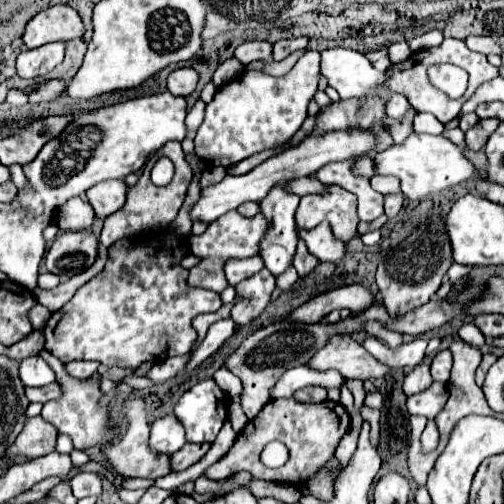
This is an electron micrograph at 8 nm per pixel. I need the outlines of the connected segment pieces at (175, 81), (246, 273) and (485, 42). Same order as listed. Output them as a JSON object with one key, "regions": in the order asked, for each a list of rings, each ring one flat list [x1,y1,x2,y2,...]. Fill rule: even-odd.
{"regions":[[[191,67,175,69,175,71,169,73,169,77,167,77,167,89,169,89,173,95,187,97,189,93,193,93,197,81,199,81,199,75,197,75,195,69,191,69]],[[259,255,255,257,245,257,245,259,227,259,225,261,225,277,229,285,237,285,245,277,251,277,251,273,257,273,263,269,263,259]],[[477,35,477,37,467,37,465,39,465,45,471,49,471,51,477,51,477,53,483,53,483,55,491,55,491,53,497,53,501,55,503,49,495,43,493,37,489,35]]]}

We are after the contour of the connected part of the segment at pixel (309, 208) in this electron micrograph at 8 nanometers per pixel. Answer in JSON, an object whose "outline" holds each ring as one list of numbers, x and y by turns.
{"outline":[[327,185,325,191,319,193,319,195,305,195,305,197,301,197,301,203,299,203,297,213,295,213,297,229,313,229,321,221,327,221,331,225,333,235,339,241,349,243,357,235,357,223,359,223,359,217,357,217,357,197,353,193,349,193,349,191,345,191,339,185]]}

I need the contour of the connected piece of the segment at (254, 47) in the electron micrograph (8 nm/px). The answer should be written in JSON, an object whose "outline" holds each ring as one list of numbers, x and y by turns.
{"outline":[[247,41,235,49,235,57,249,65,251,61,271,61,271,43,267,41]]}

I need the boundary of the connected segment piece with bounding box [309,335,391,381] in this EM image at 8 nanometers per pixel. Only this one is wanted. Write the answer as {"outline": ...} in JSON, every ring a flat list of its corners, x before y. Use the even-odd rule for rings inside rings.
{"outline":[[349,335,333,337,319,353,309,361,313,369,337,369,347,379,379,379,389,375,389,367,369,355]]}

